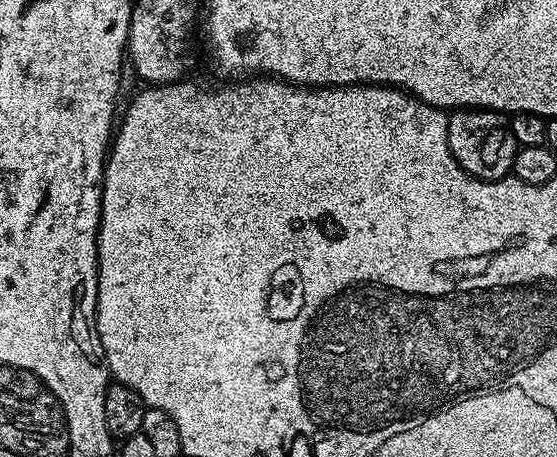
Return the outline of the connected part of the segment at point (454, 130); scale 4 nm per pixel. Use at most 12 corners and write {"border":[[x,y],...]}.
{"border":[[492,109],[448,113],[448,146],[471,177],[512,172],[517,141]]}

